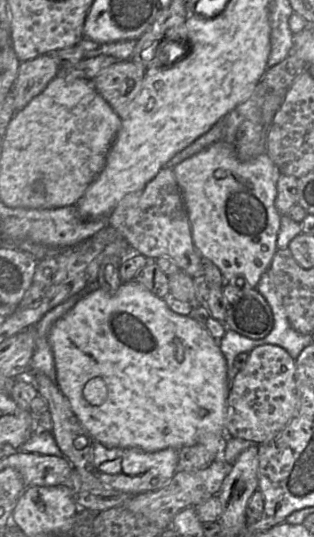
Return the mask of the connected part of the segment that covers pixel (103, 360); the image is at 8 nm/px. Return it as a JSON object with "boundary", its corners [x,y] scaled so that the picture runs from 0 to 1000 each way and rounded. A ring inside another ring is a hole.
{"boundary":[[[430,523],[392,525],[363,547],[312,536],[255,557],[226,577],[169,605],[156,626],[156,641],[172,663],[178,709],[197,734],[217,743],[226,762],[261,793],[309,823],[344,834],[427,834],[462,842],[497,842],[529,834],[573,838],[592,831],[637,825],[659,810],[717,808],[726,739],[726,687],[720,669],[701,650],[697,635],[605,588],[580,588],[551,581],[519,557],[503,555],[459,533]],[[293,704],[322,704],[341,721],[341,741],[318,754],[290,754],[264,736],[271,715]]]}

